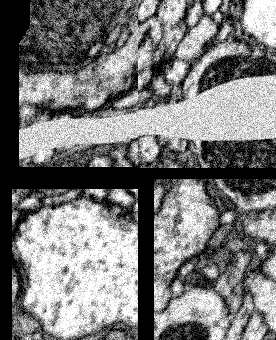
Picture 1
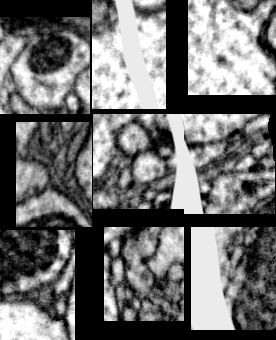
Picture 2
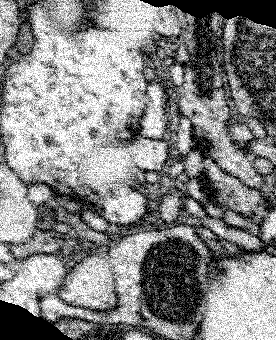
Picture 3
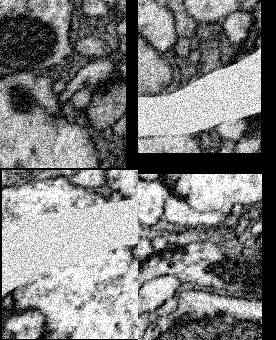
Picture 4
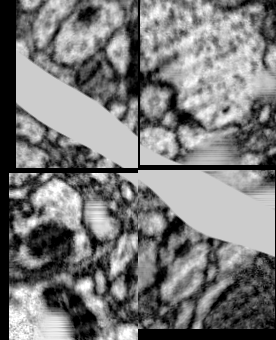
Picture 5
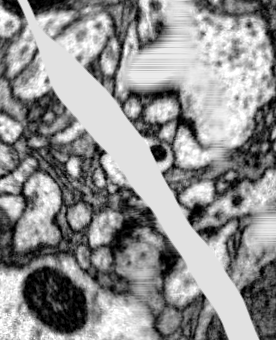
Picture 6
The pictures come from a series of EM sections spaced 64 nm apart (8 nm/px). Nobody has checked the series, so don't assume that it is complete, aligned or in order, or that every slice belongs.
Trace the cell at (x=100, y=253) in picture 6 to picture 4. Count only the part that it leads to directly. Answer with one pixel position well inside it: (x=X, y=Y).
(x=83, y=99)

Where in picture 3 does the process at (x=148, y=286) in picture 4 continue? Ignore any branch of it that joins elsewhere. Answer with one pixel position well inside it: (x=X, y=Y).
(x=242, y=136)

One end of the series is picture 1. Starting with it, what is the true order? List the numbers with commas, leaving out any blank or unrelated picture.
1, 2, 3, 4, 5, 6

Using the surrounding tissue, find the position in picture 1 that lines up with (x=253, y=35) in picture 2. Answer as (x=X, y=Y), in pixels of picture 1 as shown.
(x=31, y=293)

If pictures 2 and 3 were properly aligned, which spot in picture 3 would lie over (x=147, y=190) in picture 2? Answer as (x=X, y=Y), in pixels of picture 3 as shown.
(x=179, y=158)

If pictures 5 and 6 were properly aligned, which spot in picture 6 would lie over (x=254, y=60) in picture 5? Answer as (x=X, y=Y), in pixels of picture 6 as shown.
(x=261, y=69)

